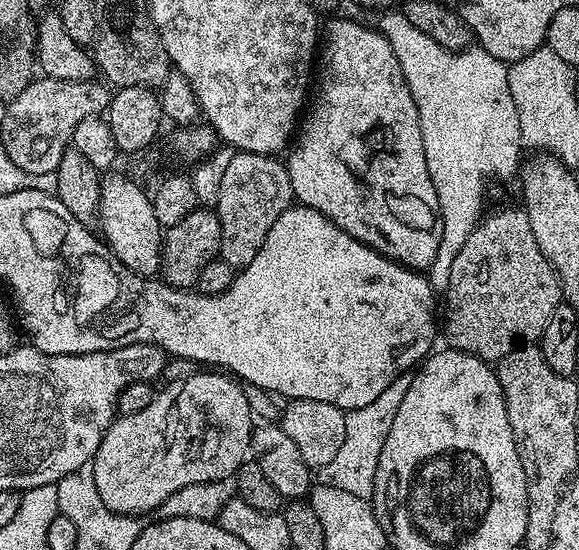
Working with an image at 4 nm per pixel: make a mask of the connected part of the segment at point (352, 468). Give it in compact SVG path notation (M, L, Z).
M403 372L381 392L376 401L366 406L357 407L346 412L345 435L336 457L328 465L316 471L316 483L336 487L337 490L348 491L357 498L372 499L375 492L377 463L381 454L381 447L389 436L389 429L397 416L398 407L405 398L406 391L412 385L414 373Z

